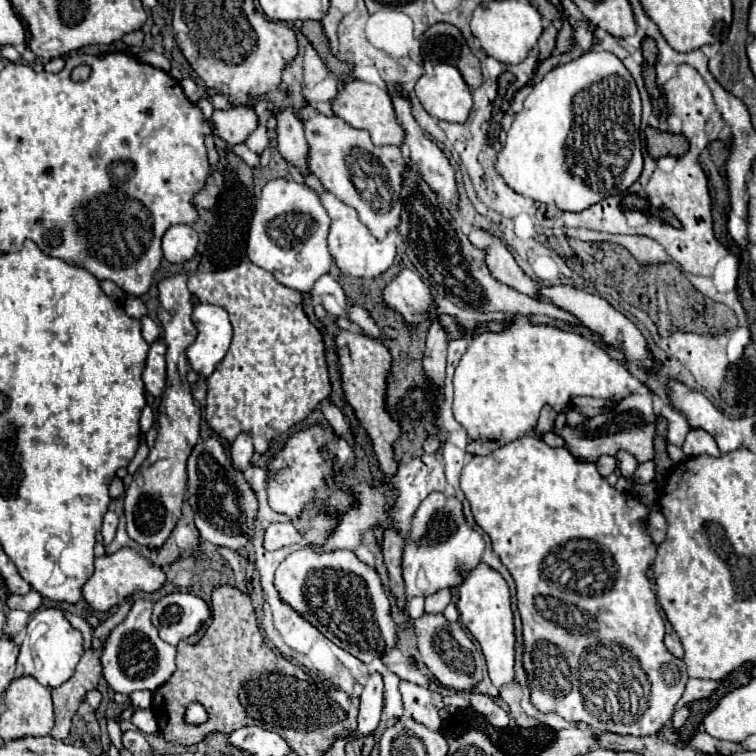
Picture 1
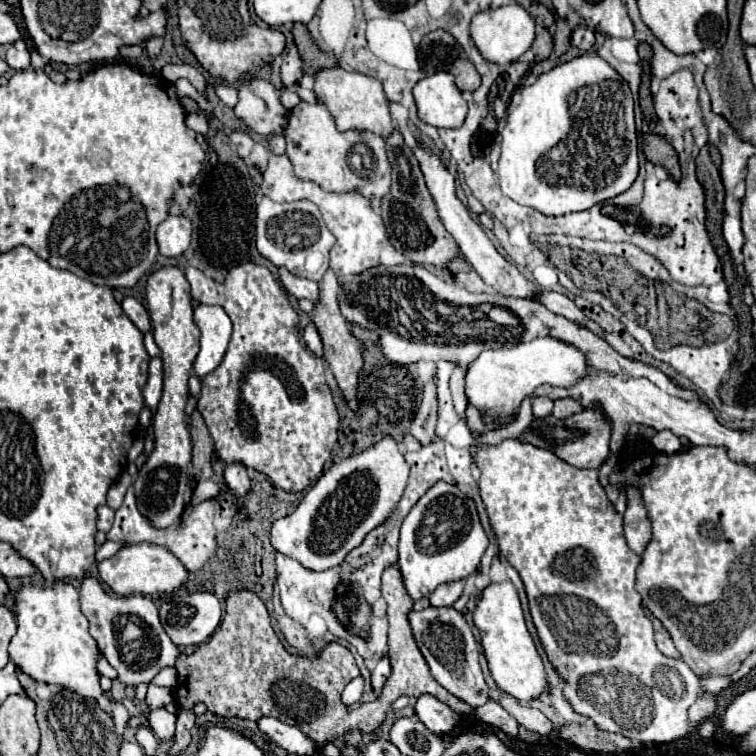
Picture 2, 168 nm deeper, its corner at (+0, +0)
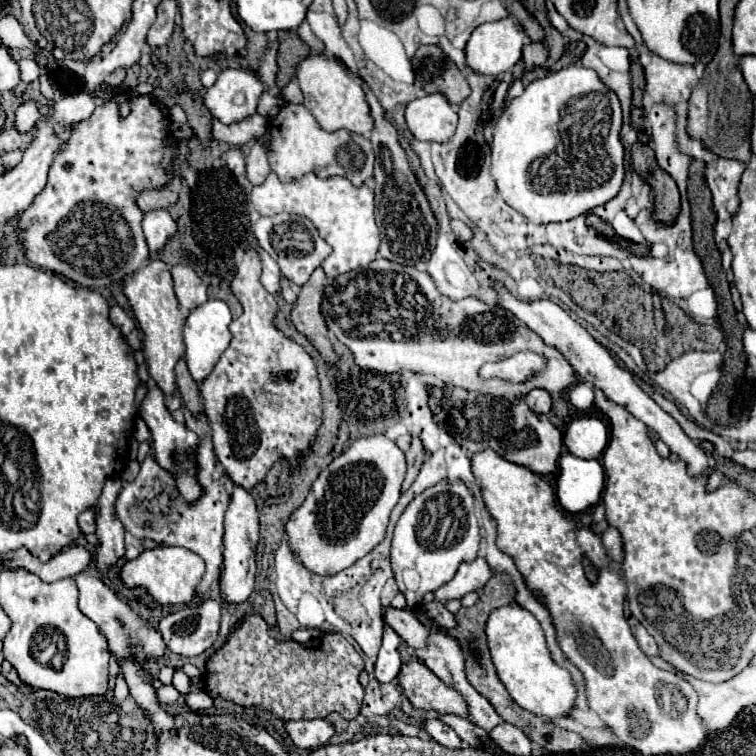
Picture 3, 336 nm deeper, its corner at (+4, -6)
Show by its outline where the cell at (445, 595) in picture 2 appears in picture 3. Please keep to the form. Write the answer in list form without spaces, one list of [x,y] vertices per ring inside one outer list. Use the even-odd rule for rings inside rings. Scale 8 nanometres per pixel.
[[[480,556],[474,562],[462,564],[454,576],[454,580],[450,580],[448,584],[444,584],[442,588],[438,588],[438,592],[434,592],[434,598],[442,604],[446,604],[452,598],[464,598],[468,592],[476,592],[480,588],[484,588],[484,584],[490,580],[492,572],[486,564],[486,560]]]

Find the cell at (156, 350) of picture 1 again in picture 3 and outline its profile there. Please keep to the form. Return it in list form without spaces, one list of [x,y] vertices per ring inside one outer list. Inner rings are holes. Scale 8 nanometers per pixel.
[[[150,386],[146,392],[146,398],[140,404],[140,418],[146,422],[146,426],[152,432],[152,440],[154,440],[154,458],[160,462],[162,468],[170,470],[176,480],[178,480],[178,490],[182,494],[182,498],[186,502],[194,502],[200,494],[202,488],[198,486],[198,482],[194,480],[196,474],[196,458],[194,458],[194,448],[198,444],[198,436],[188,430],[184,424],[178,424],[172,414],[168,412],[166,404],[164,404],[164,394],[158,386]]]

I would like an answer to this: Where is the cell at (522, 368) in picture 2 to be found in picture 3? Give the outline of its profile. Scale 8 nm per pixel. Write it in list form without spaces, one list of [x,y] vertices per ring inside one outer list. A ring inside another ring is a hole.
[[[518,352],[510,358],[484,364],[478,374],[482,378],[498,378],[514,384],[522,384],[532,376],[538,376],[546,370],[546,358],[536,352]]]

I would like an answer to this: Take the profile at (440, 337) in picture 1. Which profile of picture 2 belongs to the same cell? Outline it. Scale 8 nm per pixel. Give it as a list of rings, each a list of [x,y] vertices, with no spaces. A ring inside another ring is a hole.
[[[428,382],[424,386],[424,398],[422,398],[422,404],[420,404],[420,410],[418,414],[414,416],[412,420],[412,426],[410,426],[410,434],[422,444],[422,446],[428,446],[432,442],[432,438],[436,436],[434,434],[434,428],[436,428],[436,410],[438,410],[438,402],[436,402],[436,388],[432,382]]]

